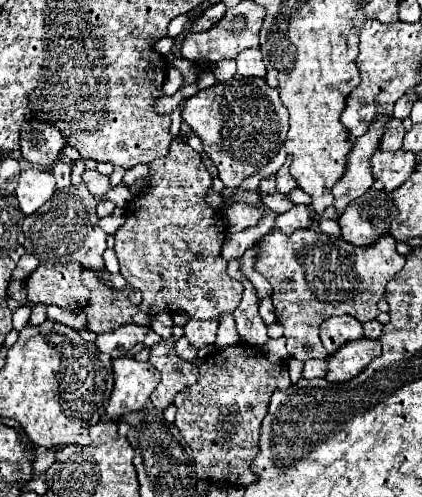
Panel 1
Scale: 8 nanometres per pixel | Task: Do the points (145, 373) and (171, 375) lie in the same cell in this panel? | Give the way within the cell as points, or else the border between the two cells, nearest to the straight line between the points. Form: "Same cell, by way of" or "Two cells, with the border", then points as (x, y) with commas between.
Two cells, with the border (149, 361), (160, 371), (161, 374), (160, 383), (156, 386), (156, 390), (152, 392), (152, 395), (150, 396), (150, 401)

